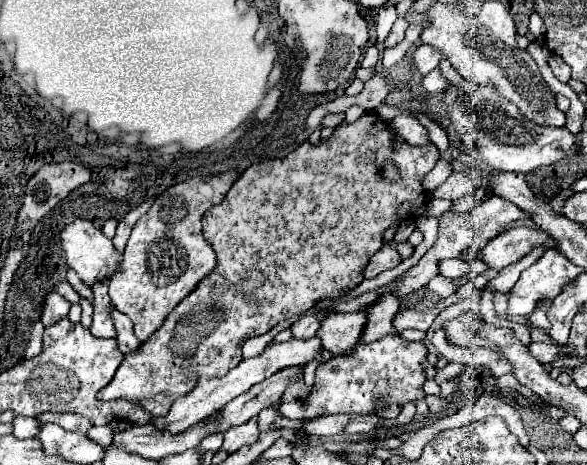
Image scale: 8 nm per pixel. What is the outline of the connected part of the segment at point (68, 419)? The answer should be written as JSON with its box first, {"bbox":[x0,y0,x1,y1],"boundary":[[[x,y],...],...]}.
{"bbox":[36,412,92,432],"boundary":[[[44,412],[44,414],[38,414],[36,420],[38,422],[54,422],[54,424],[58,424],[58,426],[70,430],[70,432],[86,432],[92,426],[90,420],[86,420],[84,416],[78,416],[78,414],[58,414],[58,412],[50,414],[50,412]]]}

